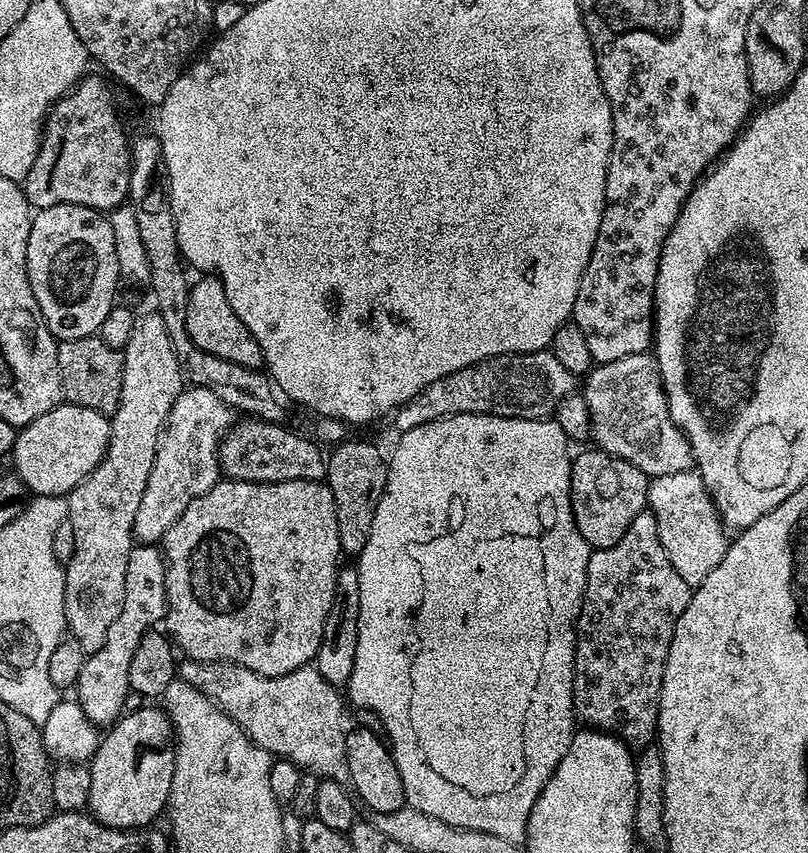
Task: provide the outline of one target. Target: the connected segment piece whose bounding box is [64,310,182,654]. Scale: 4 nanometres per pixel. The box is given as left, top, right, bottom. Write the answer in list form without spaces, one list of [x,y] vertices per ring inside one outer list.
[[[149,310],[145,316],[137,315],[134,334],[130,334],[130,342],[126,342],[122,355],[122,394],[119,406],[110,416],[108,449],[100,465],[82,483],[74,486],[74,490],[66,497],[68,520],[74,526],[74,558],[70,558],[64,569],[64,622],[71,636],[78,638],[85,654],[101,648],[102,642],[106,642],[106,630],[110,630],[114,618],[118,618],[118,610],[122,610],[122,598],[126,590],[126,562],[134,546],[134,513],[138,510],[138,502],[142,502],[142,490],[146,490],[164,424],[182,390],[180,363],[170,342],[170,334],[166,334],[166,322],[162,322],[159,312]]]

